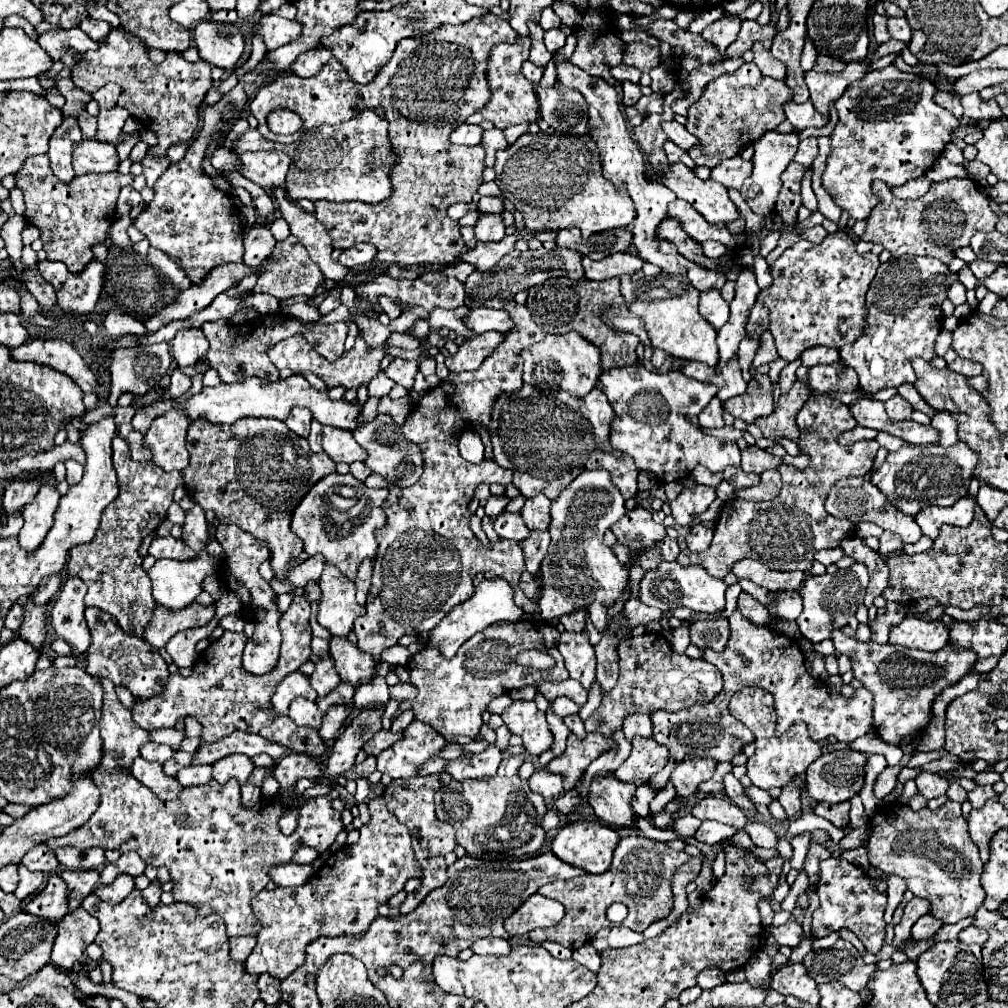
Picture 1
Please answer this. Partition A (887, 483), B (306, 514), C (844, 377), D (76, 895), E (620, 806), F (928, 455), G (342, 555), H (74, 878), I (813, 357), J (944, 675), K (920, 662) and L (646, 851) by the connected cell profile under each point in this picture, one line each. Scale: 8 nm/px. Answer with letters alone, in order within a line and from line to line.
A F
B G
C
D H
E
I
J K
L

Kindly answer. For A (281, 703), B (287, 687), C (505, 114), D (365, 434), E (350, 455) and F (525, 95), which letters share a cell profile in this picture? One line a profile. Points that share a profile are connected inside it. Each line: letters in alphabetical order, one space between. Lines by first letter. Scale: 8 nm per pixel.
A B
C F
D
E

